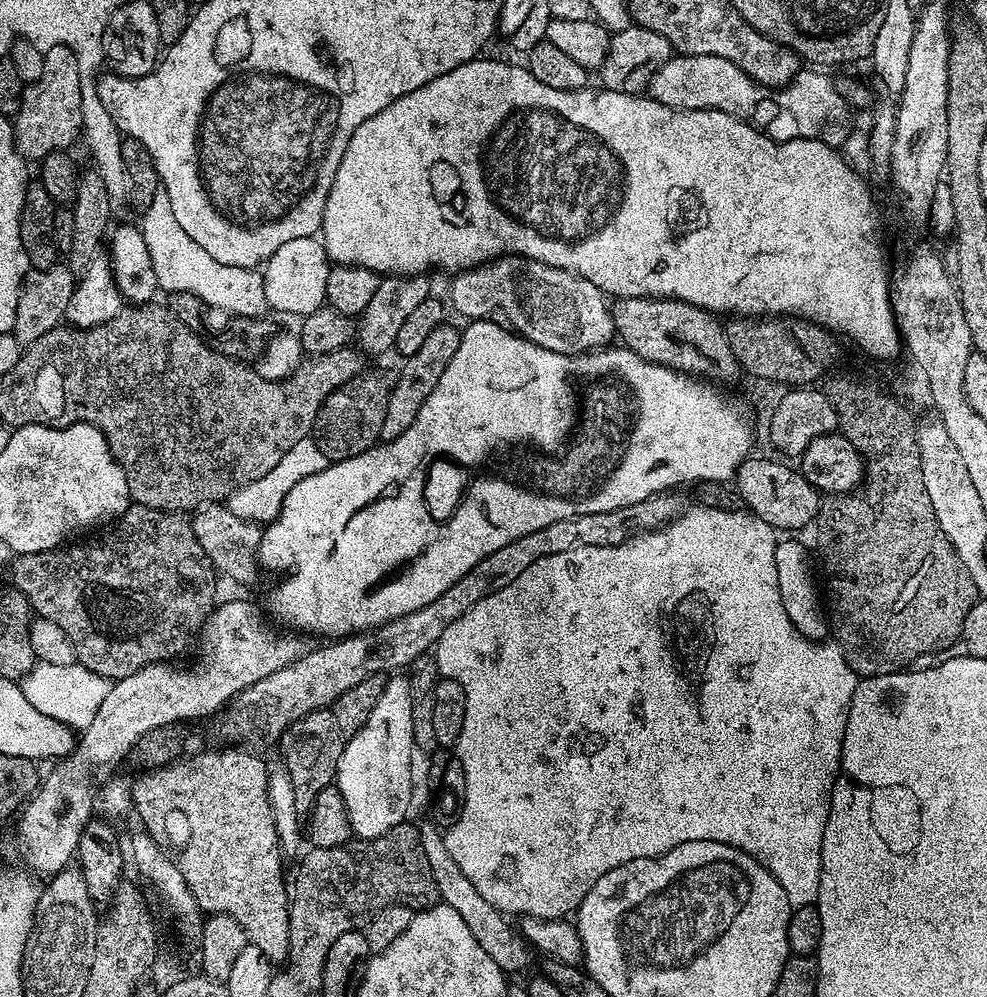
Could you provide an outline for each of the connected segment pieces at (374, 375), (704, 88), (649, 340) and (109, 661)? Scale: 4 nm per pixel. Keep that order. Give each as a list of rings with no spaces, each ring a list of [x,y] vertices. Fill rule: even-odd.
[[[376,368],[373,372],[365,370],[359,376],[350,378],[350,382],[334,390],[334,394],[330,394],[326,402],[322,402],[310,436],[322,450],[322,454],[328,456],[329,461],[345,460],[362,454],[380,440],[393,383],[393,373],[388,373],[384,368]]]
[[[673,55],[652,75],[648,83],[647,95],[671,108],[686,110],[718,110],[731,116],[751,117],[751,112],[760,104],[761,85],[750,78],[734,62],[713,56]]]
[[[619,297],[611,305],[612,326],[619,343],[646,361],[684,372],[708,382],[732,380],[741,375],[740,364],[730,350],[721,317],[690,302],[667,298]]]
[[[135,502],[129,503],[128,509],[107,529],[109,532],[105,536],[98,537],[97,540],[88,540],[85,544],[72,542],[49,552],[17,555],[10,564],[10,569],[12,568],[11,583],[19,592],[26,594],[26,598],[32,604],[37,617],[49,619],[51,622],[56,620],[55,624],[63,625],[64,629],[71,633],[68,640],[75,648],[75,659],[79,663],[99,676],[105,676],[109,682],[121,680],[138,670],[142,670],[148,664],[158,664],[175,657],[172,656],[176,652],[175,644],[184,644],[191,636],[193,639],[194,634],[199,633],[200,629],[204,627],[205,620],[218,603],[218,597],[216,597],[217,570],[210,562],[210,558],[206,558],[206,550],[202,550],[198,538],[194,538],[191,523],[184,519],[185,517],[178,512],[163,512],[157,508],[142,506]]]

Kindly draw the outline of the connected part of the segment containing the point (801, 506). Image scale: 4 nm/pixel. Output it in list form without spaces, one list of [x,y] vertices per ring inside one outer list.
[[[744,460],[736,472],[734,485],[740,491],[740,500],[744,503],[741,505],[752,515],[762,518],[762,522],[766,522],[774,530],[796,534],[799,528],[804,528],[807,524],[809,527],[815,521],[816,515],[820,513],[822,496],[800,471],[793,465],[792,468],[788,465],[791,463],[776,460]]]

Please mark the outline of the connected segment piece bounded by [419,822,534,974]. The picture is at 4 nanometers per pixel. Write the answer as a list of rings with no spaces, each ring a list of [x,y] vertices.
[[[425,822],[419,825],[419,829],[422,850],[426,850],[426,862],[430,862],[430,874],[434,874],[434,882],[438,882],[438,894],[441,901],[449,904],[454,910],[458,910],[458,914],[462,914],[462,919],[466,922],[466,927],[470,929],[470,934],[474,934],[478,946],[482,946],[482,950],[486,950],[486,954],[490,954],[490,958],[498,962],[498,966],[504,973],[526,971],[532,964],[534,952],[528,941],[520,935],[514,924],[511,924],[513,921],[505,913],[490,906],[490,902],[486,902],[486,898],[482,898],[478,890],[474,890],[474,882],[470,882],[470,878],[466,878],[466,874],[458,870],[458,862],[450,858],[450,850],[446,850],[444,832],[437,825]]]

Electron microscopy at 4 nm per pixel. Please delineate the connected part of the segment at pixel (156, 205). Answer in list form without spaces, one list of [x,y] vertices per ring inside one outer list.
[[[164,191],[153,194],[145,208],[148,209],[144,212],[144,221],[139,221],[138,227],[150,250],[156,283],[163,291],[165,288],[168,294],[192,292],[212,309],[227,310],[232,316],[260,318],[269,311],[263,275],[254,268],[226,266],[210,258],[210,254],[206,254],[206,250],[202,250],[186,230],[182,230],[178,218],[174,218],[174,210],[170,210],[170,198]]]

